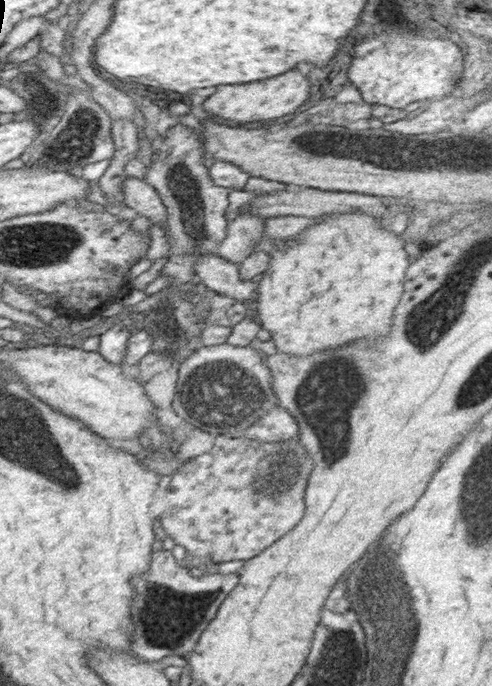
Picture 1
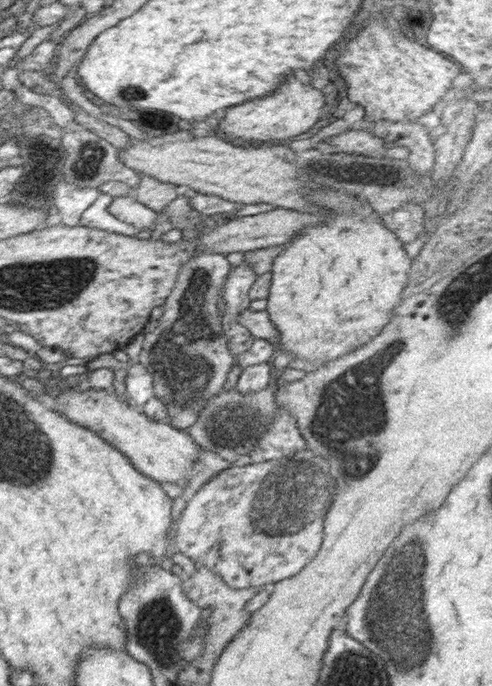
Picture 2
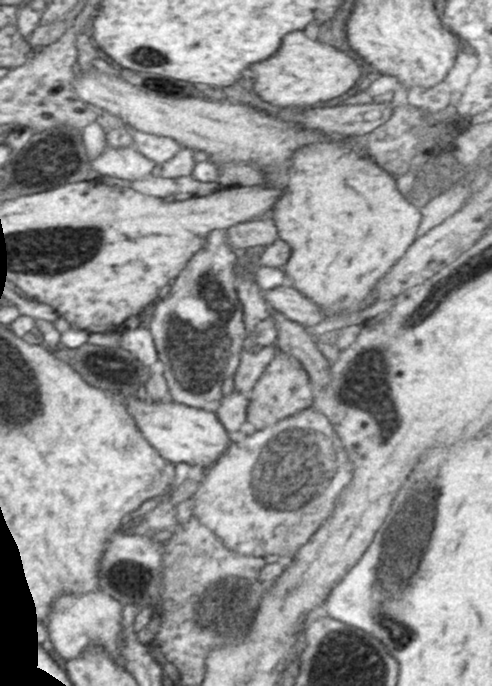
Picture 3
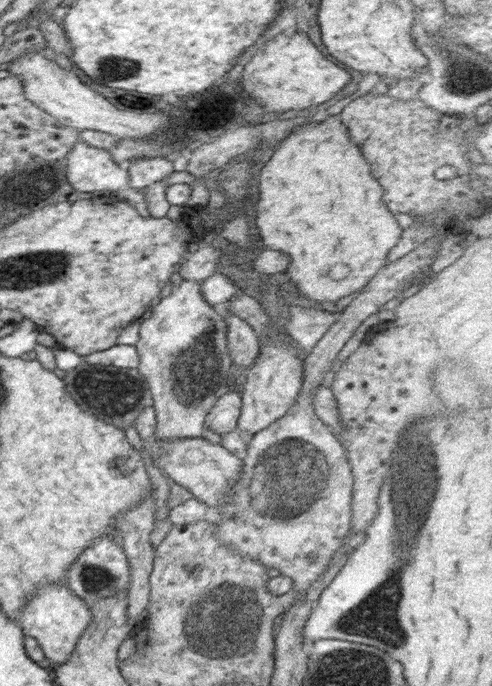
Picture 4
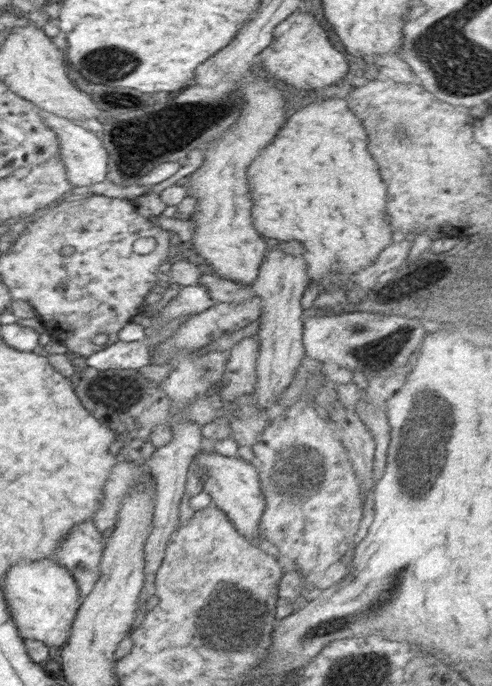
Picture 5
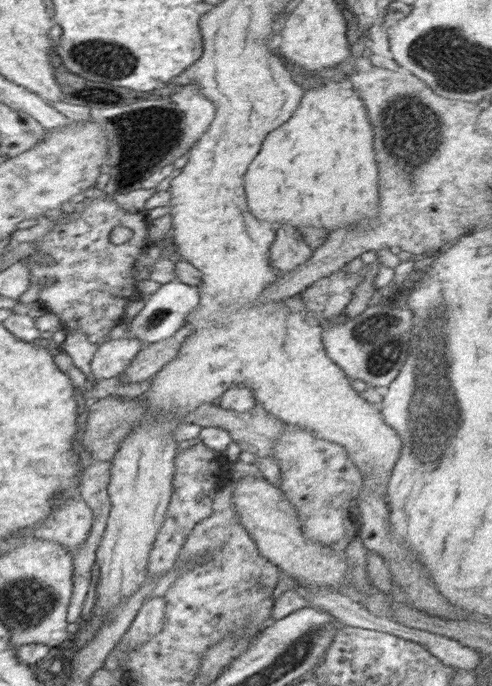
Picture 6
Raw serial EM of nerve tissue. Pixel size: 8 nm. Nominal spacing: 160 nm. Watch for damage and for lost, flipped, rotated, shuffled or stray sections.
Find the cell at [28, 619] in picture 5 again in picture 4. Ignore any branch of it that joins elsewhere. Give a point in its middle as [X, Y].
[57, 618]

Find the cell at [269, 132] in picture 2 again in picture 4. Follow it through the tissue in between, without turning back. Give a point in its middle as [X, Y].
[289, 73]

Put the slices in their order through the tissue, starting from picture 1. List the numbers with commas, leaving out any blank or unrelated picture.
1, 2, 3, 4, 5, 6

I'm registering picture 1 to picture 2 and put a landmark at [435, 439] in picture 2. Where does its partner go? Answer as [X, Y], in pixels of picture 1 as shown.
[427, 412]

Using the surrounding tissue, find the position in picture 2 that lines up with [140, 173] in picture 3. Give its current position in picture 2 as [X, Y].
[128, 203]

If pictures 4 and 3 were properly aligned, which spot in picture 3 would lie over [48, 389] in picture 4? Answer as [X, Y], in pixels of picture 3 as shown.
[62, 368]

